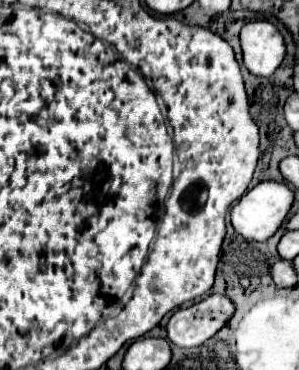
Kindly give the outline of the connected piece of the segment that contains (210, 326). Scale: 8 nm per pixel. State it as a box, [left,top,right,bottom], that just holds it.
[167,294,235,348]

